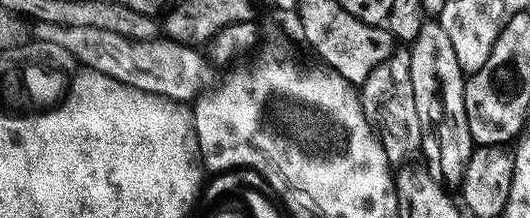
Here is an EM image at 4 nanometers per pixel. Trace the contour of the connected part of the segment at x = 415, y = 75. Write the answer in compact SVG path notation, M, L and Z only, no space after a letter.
M426 21L422 33L410 45L410 82L414 85L414 109L418 109L423 166L442 185L463 184L464 170L474 150L464 104L466 76L458 65L454 44L439 22Z

